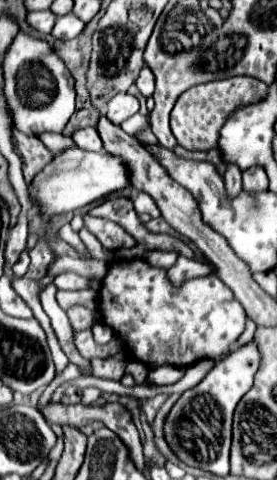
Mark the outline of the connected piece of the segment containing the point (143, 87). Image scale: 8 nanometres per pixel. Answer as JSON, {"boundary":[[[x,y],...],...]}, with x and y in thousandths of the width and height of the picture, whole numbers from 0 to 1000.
{"boundary":[[[520,135],[520,144],[505,148],[505,160],[491,165],[491,181],[505,185],[505,194],[520,202],[542,202],[556,194],[556,160],[549,160],[549,148],[534,144],[534,135]]]}

